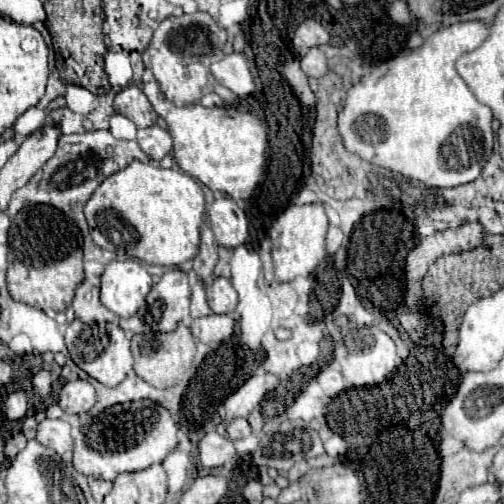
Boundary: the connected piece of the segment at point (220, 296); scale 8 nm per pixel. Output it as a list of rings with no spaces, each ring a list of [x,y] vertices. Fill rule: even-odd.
[[[225,277],[213,279],[213,283],[207,285],[207,303],[215,313],[233,313],[237,307],[237,291],[231,281]]]

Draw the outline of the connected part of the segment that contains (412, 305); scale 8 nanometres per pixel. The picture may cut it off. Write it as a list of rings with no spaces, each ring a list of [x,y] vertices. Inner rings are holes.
[[[462,222],[459,227],[454,226],[455,223],[451,224],[452,225],[449,228],[444,229],[445,231],[436,232],[434,233],[435,235],[430,235],[431,237],[419,237],[417,235],[417,247],[415,245],[415,249],[407,255],[407,265],[405,265],[405,275],[407,275],[407,295],[405,295],[405,303],[407,303],[407,307],[409,307],[411,311],[419,311],[419,307],[421,307],[421,301],[423,301],[421,281],[423,281],[423,275],[427,273],[427,269],[429,269],[431,263],[435,263],[439,257],[443,257],[443,255],[447,255],[447,253],[459,253],[459,251],[465,251],[465,249],[475,249],[475,247],[481,245],[481,241],[483,241],[483,227],[481,227],[478,222]]]

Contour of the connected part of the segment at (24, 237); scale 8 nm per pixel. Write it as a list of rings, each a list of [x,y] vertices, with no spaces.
[[[53,207],[23,209],[9,229],[7,287],[11,297],[43,311],[65,311],[75,297],[75,289],[85,279],[81,239],[77,225],[67,225]]]

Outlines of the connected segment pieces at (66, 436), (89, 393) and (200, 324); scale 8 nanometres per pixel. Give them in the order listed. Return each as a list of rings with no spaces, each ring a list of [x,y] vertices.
[[[43,419],[37,427],[37,441],[61,457],[73,449],[71,425],[63,419]]]
[[[69,381],[65,383],[61,395],[59,395],[59,407],[65,413],[87,413],[97,401],[97,393],[95,387],[89,381]]]
[[[209,315],[209,317],[195,319],[189,329],[199,341],[221,345],[225,339],[233,335],[235,319],[231,315]]]

